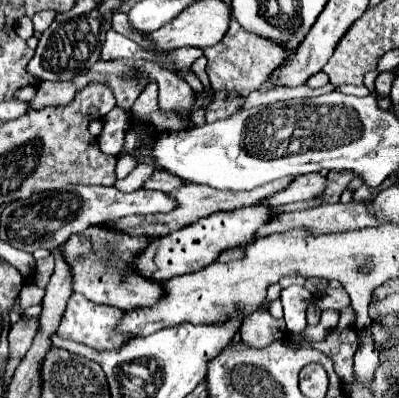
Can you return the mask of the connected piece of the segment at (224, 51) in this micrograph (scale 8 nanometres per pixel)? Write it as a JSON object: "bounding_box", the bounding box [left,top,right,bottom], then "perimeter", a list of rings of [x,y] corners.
{"bounding_box":[203,20,289,96],"perimeter":[[[231,20],[225,38],[215,46],[205,48],[203,54],[207,58],[207,76],[213,90],[235,90],[243,96],[259,90],[261,84],[271,76],[271,72],[281,66],[283,60],[289,56],[285,46],[265,40],[263,36],[253,36],[251,32],[245,32],[237,24],[237,20]]]}

